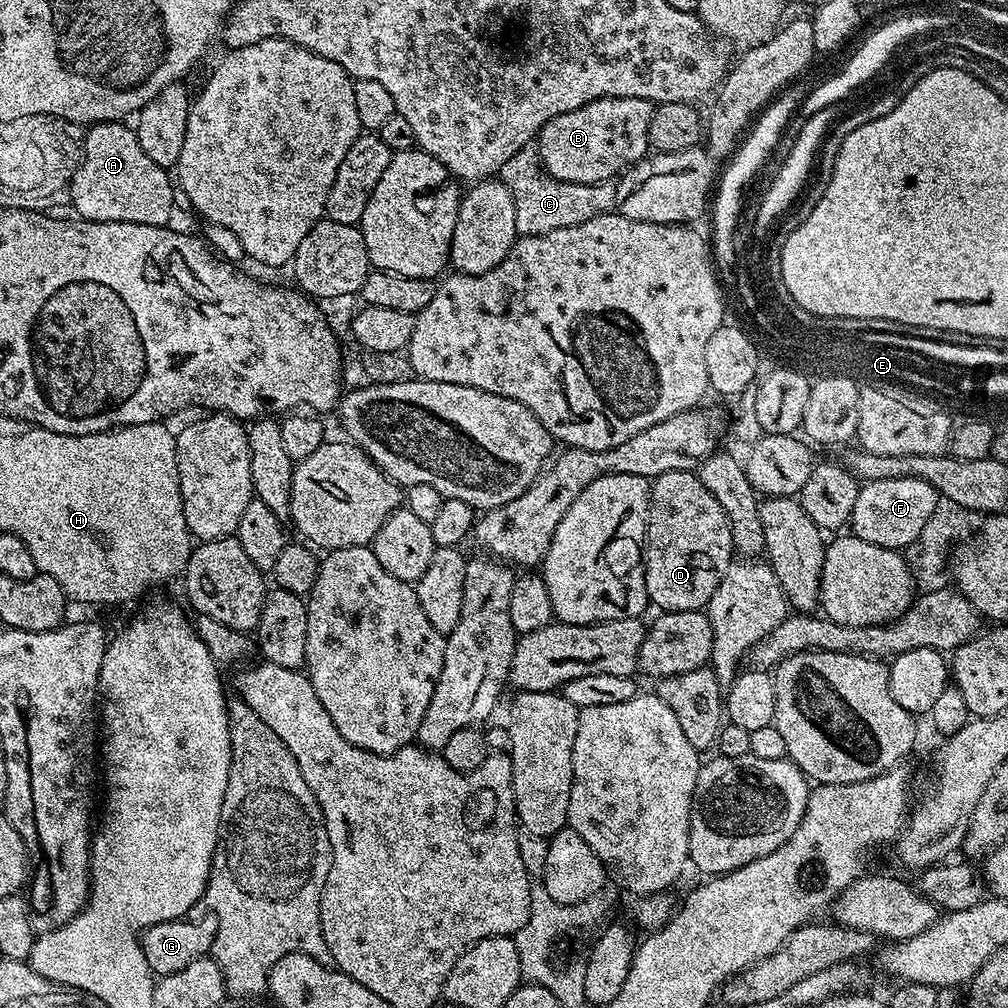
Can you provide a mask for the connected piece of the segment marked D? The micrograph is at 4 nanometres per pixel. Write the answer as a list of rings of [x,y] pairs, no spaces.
[[[691,471],[671,472],[655,477],[651,481],[648,494],[648,534],[644,550],[644,577],[646,578],[649,601],[653,605],[657,604],[657,609],[660,612],[699,612],[707,609],[714,590],[718,590],[718,582],[722,582],[722,578],[726,578],[726,570],[730,570],[733,559],[732,531],[730,530],[730,522],[726,518],[726,510],[722,510],[722,506],[718,506],[718,498],[714,498],[714,494],[710,494],[710,490],[706,490],[706,486],[702,486],[699,475],[695,471]]]

